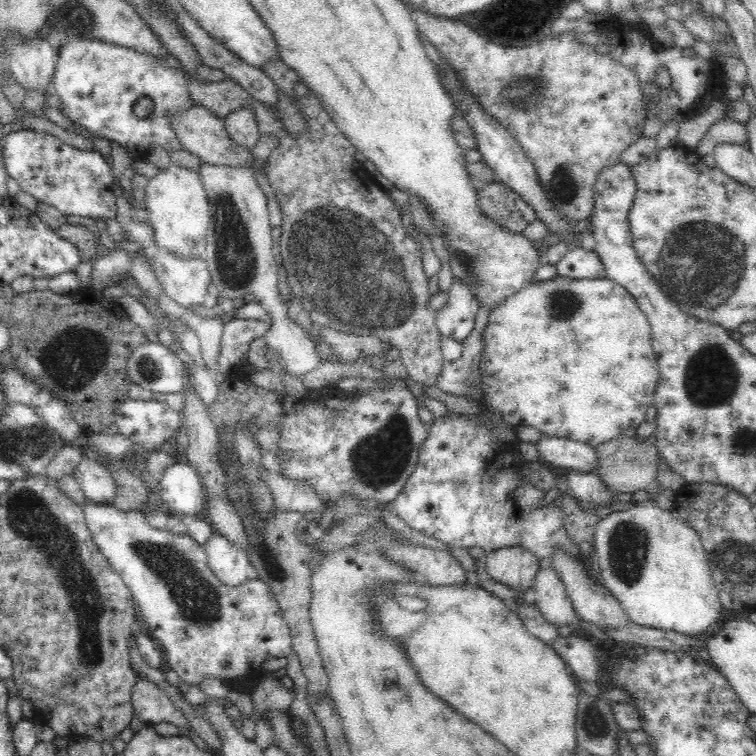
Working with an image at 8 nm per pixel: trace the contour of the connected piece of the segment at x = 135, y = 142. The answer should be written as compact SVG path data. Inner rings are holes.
M76 27L68 28L65 33L68 43L60 47L56 54L56 72L52 78L52 86L56 87L55 94L58 94L62 102L60 111L63 114L68 116L76 126L126 147L134 159L144 158L150 147L158 145L162 146L168 154L173 150L184 149L177 140L169 121L174 111L194 105L187 89L187 80L182 72L174 70L172 65L165 61L166 58L156 58L147 52L138 52L133 48L91 38ZM144 96L151 98L153 109L146 118L138 118L134 114L134 106L138 98Z

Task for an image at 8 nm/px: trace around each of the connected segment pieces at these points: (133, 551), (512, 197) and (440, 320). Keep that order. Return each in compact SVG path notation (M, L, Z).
M86 499L82 510L87 522L87 527L93 536L93 541L101 550L101 553L106 557L106 560L112 565L112 568L119 573L123 578L123 581L127 584L127 587L130 589L133 601L135 602L138 621L142 624L148 634L150 634L150 637L156 641L156 644L158 644L162 652L166 654L166 659L168 659L170 667L172 667L171 670L178 673L180 684L185 689L188 689L189 684L197 684L199 686L203 677L209 675L218 677L225 685L232 687L236 691L240 691L240 687L238 687L240 678L248 678L249 682L252 682L252 679L259 679L264 672L262 669L264 661L275 657L287 657L288 653L292 651L289 624L284 618L275 594L268 588L268 585L263 580L258 578L248 579L244 581L244 584L232 587L222 584L220 579L214 574L214 571L209 567L204 547L201 544L198 544L188 533L176 535L166 529L158 530L152 528L152 526L145 521L143 509L122 511L118 510L114 504L95 503L90 499Z
M500 181L486 184L482 190L478 190L477 196L478 209L504 230L522 233L537 220L532 206Z
M454 279L443 307L433 312L441 337L464 340L474 328L480 308L478 299L470 293L470 287L464 281Z

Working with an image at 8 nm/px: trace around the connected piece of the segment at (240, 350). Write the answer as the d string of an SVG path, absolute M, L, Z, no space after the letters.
M234 318L224 324L218 353L218 371L228 375L244 363L250 342L260 338L271 326L260 320Z

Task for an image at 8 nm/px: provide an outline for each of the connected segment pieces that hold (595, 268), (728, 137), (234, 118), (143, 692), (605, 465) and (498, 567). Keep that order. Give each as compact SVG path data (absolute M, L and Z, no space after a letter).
M576 246L570 247L568 253L557 264L557 274L575 279L597 279L605 277L605 266L593 250Z
M728 116L717 120L708 128L704 138L698 142L695 151L701 156L712 154L720 143L742 144L748 141L748 125Z
M238 108L224 119L230 140L240 148L252 150L258 139L259 128L251 108Z
M138 677L132 690L131 702L138 720L146 726L164 721L174 724L181 732L184 731L184 727L190 729L182 711L172 705L168 695L158 685L144 680L144 677Z
M637 434L612 438L596 447L595 472L601 481L614 493L630 492L654 485L658 470L657 448L654 443Z
M514 545L486 553L484 568L492 579L519 592L529 592L541 565L540 559L527 548Z

